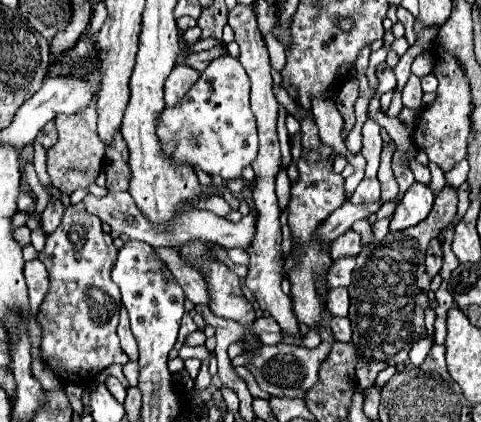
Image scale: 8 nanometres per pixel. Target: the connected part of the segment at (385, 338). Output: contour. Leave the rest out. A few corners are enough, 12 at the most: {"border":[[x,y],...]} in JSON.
{"border":[[444,186],[428,218],[356,256],[352,344],[370,388],[426,336],[430,240],[456,216]]}

